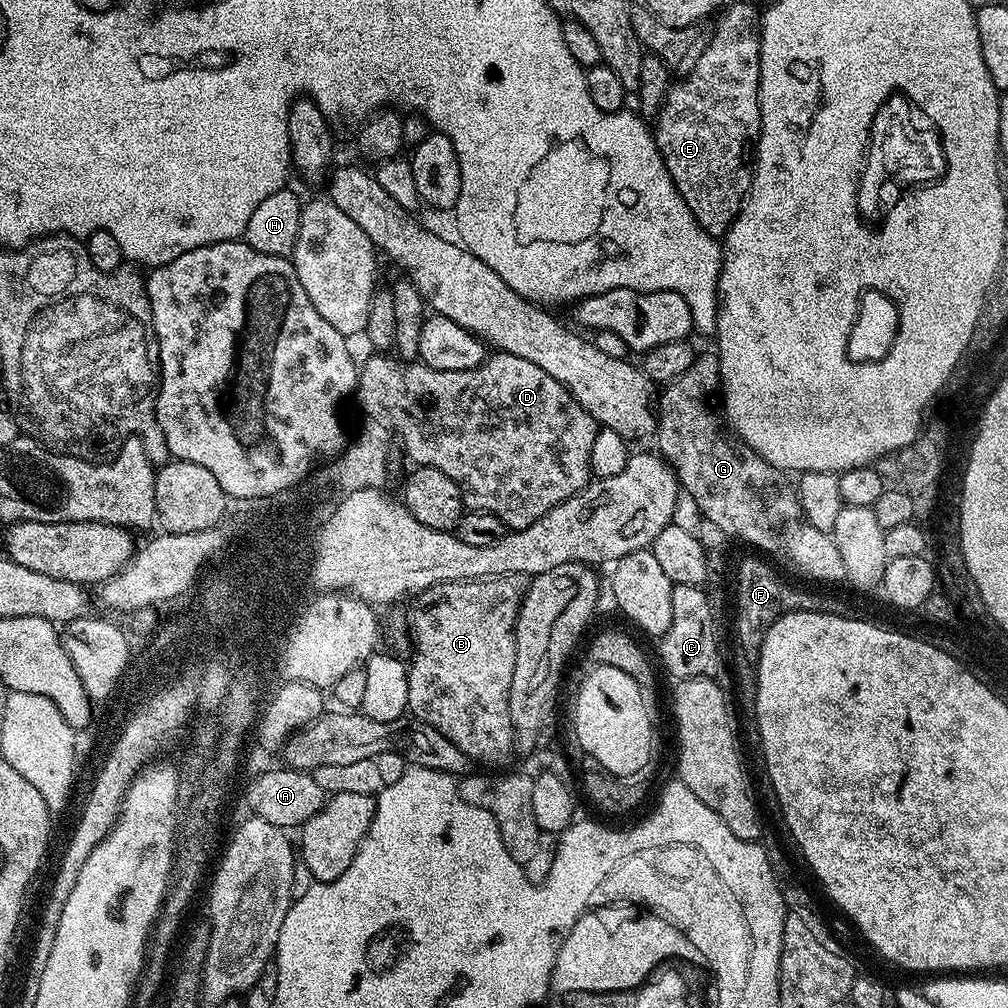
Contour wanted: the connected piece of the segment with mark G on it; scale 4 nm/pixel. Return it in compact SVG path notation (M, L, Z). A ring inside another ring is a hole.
M701 351L690 370L683 372L672 383L663 385L661 392L664 393L661 396L659 393L658 396L659 415L654 429L655 451L671 466L676 473L676 479L680 481L681 489L697 503L698 512L708 524L712 523L718 531L725 532L728 536L737 536L756 548L768 548L772 544L772 535L775 534L776 528L783 529L791 525L801 515L800 500L796 497L795 487L784 481L787 480L785 473L779 468L766 462L750 446L742 442L731 444L724 437L725 429L722 427L721 417L718 412L716 417L715 410L708 405L707 400L707 396L719 388L720 357L715 351Z

